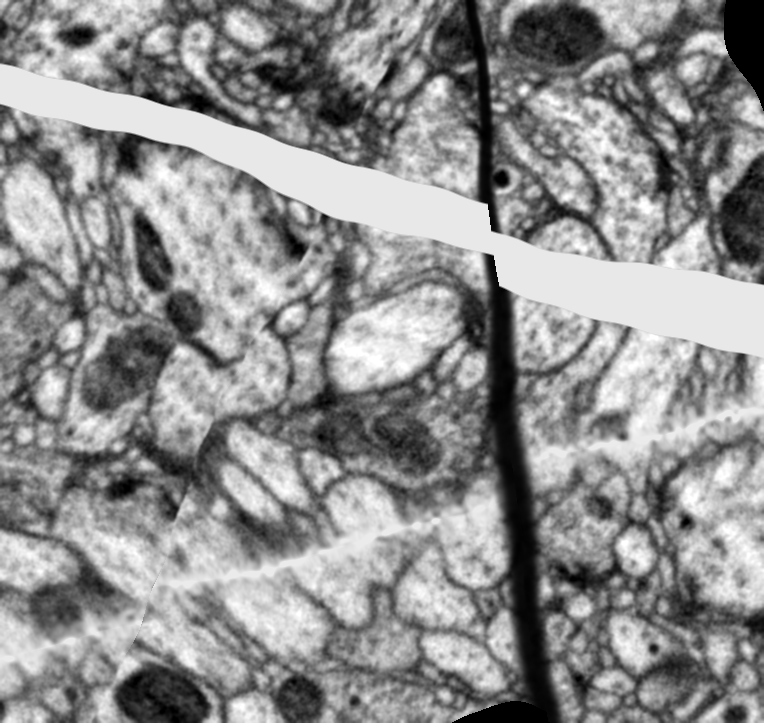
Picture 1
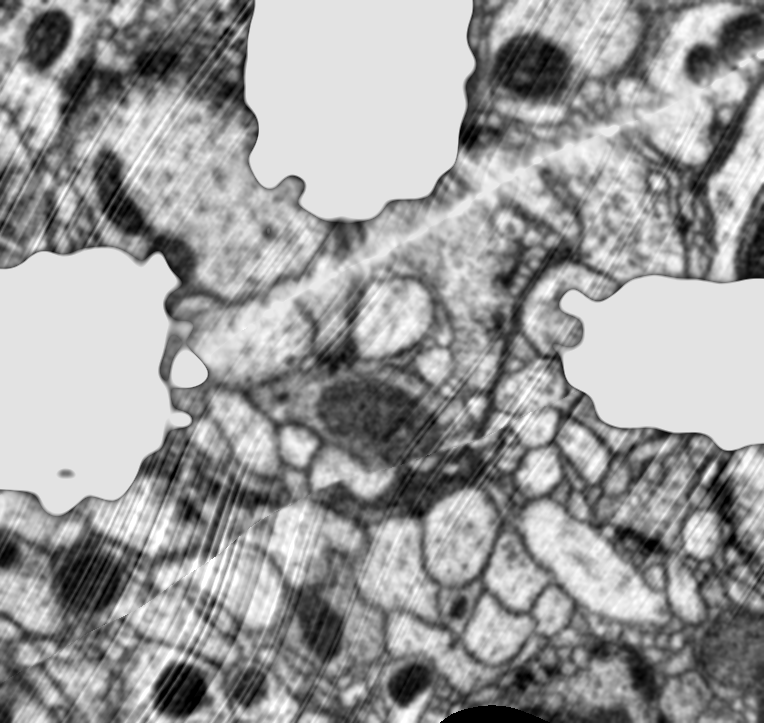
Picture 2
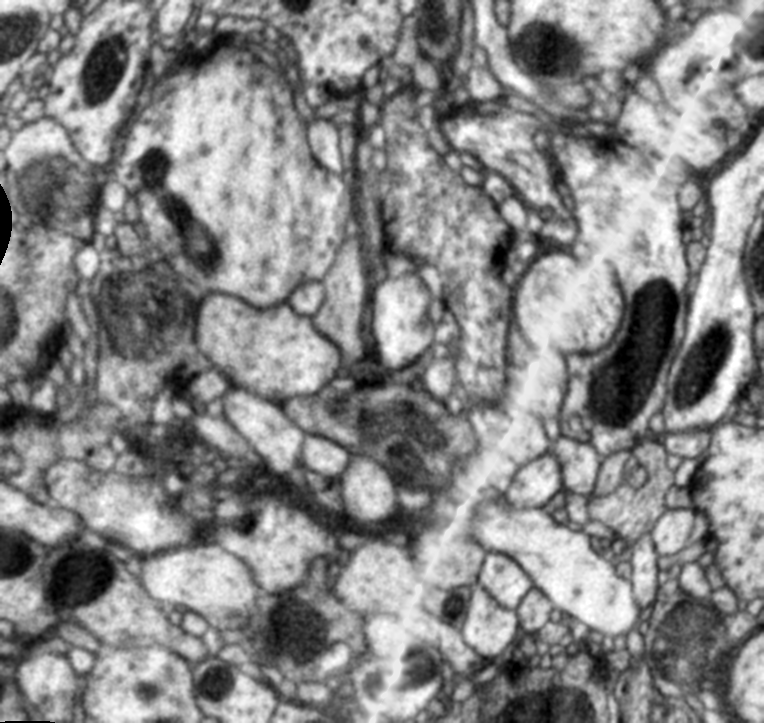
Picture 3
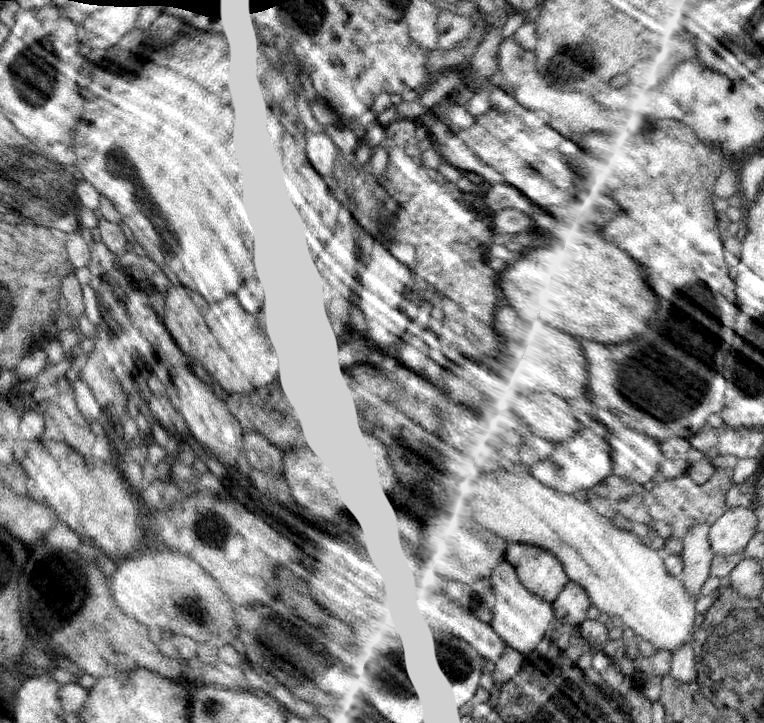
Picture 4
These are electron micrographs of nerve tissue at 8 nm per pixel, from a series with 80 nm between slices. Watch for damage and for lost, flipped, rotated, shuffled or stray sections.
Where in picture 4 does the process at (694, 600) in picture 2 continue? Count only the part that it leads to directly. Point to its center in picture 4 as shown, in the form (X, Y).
(698, 561)

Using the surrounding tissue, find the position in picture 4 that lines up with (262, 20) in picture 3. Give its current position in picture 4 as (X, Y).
(259, 23)

